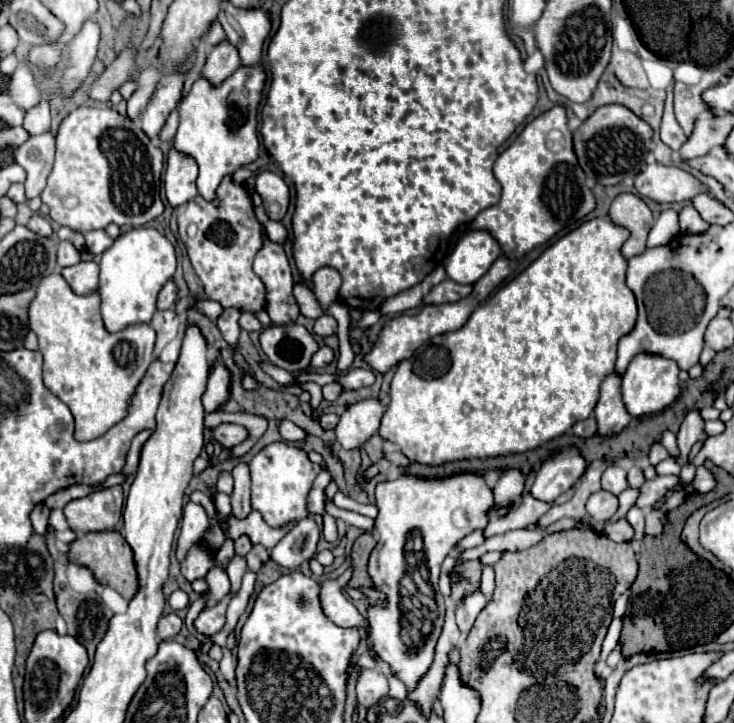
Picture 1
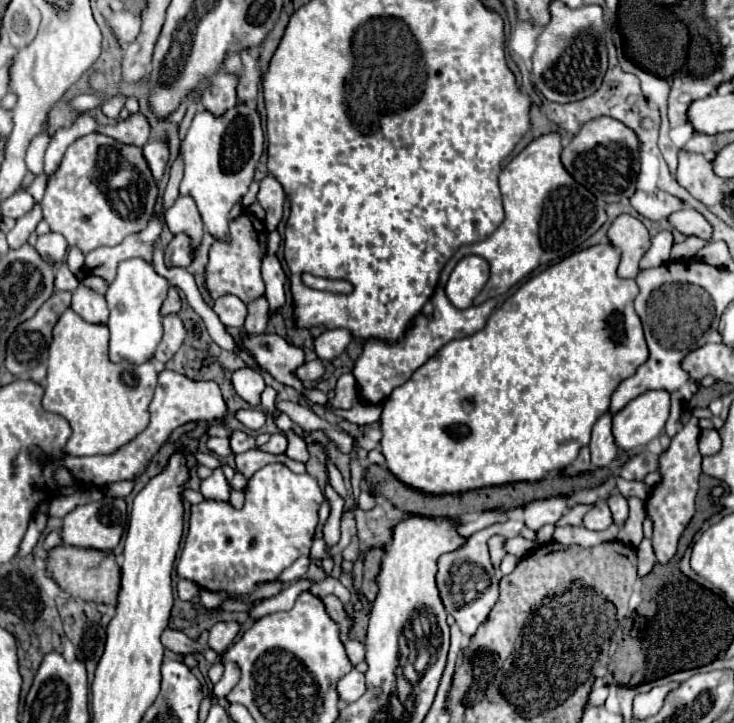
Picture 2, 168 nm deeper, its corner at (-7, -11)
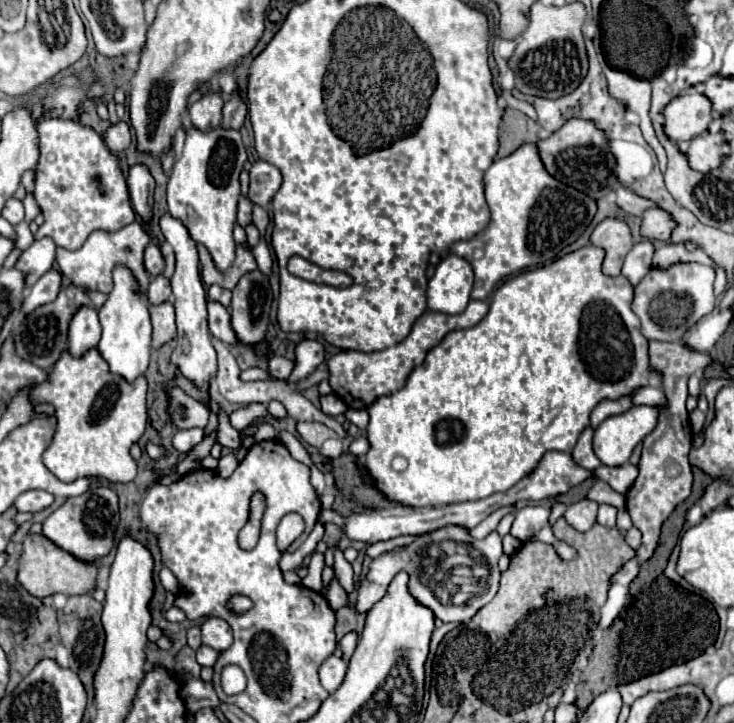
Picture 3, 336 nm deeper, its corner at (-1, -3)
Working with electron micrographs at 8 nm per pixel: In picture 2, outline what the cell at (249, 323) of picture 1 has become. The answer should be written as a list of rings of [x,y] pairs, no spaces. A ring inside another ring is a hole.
[[[258,297],[256,301],[248,303],[246,307],[248,307],[248,315],[246,315],[244,329],[252,331],[256,335],[264,333],[266,325],[268,325],[268,319],[270,319],[270,307],[268,307],[266,297]]]

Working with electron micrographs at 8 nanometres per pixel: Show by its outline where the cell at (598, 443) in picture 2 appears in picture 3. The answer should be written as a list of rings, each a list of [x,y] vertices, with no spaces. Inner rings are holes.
[[[588,425],[588,427],[582,431],[582,435],[580,435],[580,439],[578,439],[578,443],[576,443],[574,451],[572,451],[574,461],[576,461],[578,465],[586,467],[586,469],[596,469],[596,467],[600,465],[600,463],[598,463],[598,457],[594,455],[594,449],[592,449],[592,437],[594,437],[594,429]]]

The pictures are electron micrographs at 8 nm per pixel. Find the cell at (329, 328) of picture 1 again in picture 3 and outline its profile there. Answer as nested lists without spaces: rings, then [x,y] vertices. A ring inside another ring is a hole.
[[[304,339],[296,347],[296,367],[290,375],[290,383],[308,377],[324,361],[324,345],[316,339]]]

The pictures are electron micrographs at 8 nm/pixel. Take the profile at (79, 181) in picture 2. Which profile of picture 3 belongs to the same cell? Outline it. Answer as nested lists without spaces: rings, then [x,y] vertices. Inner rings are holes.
[[[46,119],[38,123],[40,161],[36,167],[34,197],[42,209],[44,225],[35,239],[52,237],[58,247],[78,249],[92,231],[120,231],[136,219],[130,203],[120,159],[110,153],[102,137],[92,129],[68,119]]]

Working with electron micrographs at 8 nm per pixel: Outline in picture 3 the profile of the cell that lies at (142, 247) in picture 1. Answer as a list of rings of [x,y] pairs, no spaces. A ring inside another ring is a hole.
[[[118,265],[114,271],[114,289],[108,295],[108,301],[102,305],[100,323],[102,323],[102,339],[98,343],[100,355],[110,365],[110,371],[122,375],[126,381],[134,381],[142,375],[150,361],[152,347],[152,321],[150,321],[150,305],[148,297],[140,291],[140,283],[136,275],[126,267]]]

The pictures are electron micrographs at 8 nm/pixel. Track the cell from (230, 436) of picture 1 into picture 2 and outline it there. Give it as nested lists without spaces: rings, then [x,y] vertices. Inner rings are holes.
[[[208,437],[208,441],[206,441],[206,447],[212,451],[212,453],[216,453],[218,457],[228,457],[232,451],[230,451],[230,441],[224,437]]]

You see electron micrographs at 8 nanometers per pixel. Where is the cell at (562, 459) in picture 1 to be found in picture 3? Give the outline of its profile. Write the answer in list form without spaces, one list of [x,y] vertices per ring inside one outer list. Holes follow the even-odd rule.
[[[528,505],[522,507],[520,511],[516,511],[516,519],[512,523],[512,537],[516,537],[518,541],[528,541],[534,533],[538,533],[544,525],[548,525],[548,515],[550,515],[550,507],[544,505]]]

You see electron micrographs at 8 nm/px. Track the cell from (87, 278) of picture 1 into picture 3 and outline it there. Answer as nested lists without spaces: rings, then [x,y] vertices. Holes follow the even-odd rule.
[[[82,305],[72,321],[70,321],[70,333],[68,333],[68,351],[72,355],[82,355],[88,349],[96,347],[100,339],[100,323],[98,323],[98,311],[92,305]]]

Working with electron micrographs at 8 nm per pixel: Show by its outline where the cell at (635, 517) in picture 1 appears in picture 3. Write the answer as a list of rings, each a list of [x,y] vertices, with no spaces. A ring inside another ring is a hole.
[[[634,557],[634,559],[630,559],[616,575],[614,575],[614,583],[620,583],[620,585],[628,585],[636,575],[638,575],[638,567],[640,567],[640,563],[638,563],[638,557]]]

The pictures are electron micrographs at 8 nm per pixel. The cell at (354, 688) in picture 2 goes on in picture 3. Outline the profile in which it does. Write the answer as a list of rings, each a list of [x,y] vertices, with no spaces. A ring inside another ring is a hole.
[[[330,655],[322,667],[320,667],[320,681],[322,681],[322,687],[330,693],[334,693],[340,685],[342,685],[342,679],[346,677],[346,671],[348,671],[348,663],[338,659],[336,655]]]

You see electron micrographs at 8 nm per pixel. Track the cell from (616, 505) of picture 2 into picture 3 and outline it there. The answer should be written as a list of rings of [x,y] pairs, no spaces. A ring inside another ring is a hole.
[[[600,505],[598,509],[598,523],[606,527],[616,527],[616,507]]]

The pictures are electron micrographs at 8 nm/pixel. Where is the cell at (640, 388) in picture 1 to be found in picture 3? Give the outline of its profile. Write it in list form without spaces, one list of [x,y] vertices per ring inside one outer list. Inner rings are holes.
[[[632,405],[622,415],[604,419],[594,433],[594,453],[604,465],[618,467],[628,463],[634,447],[656,427],[656,405]]]

